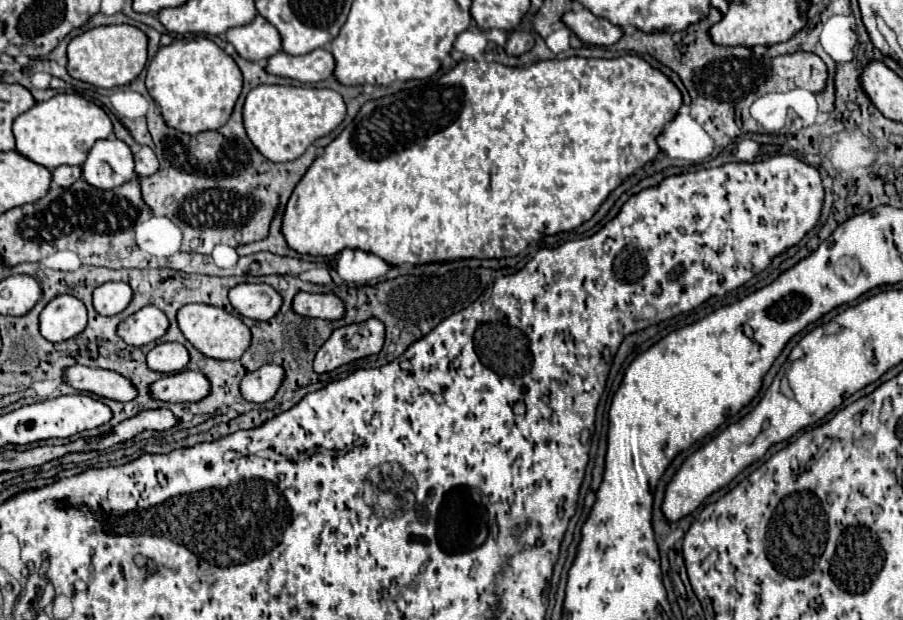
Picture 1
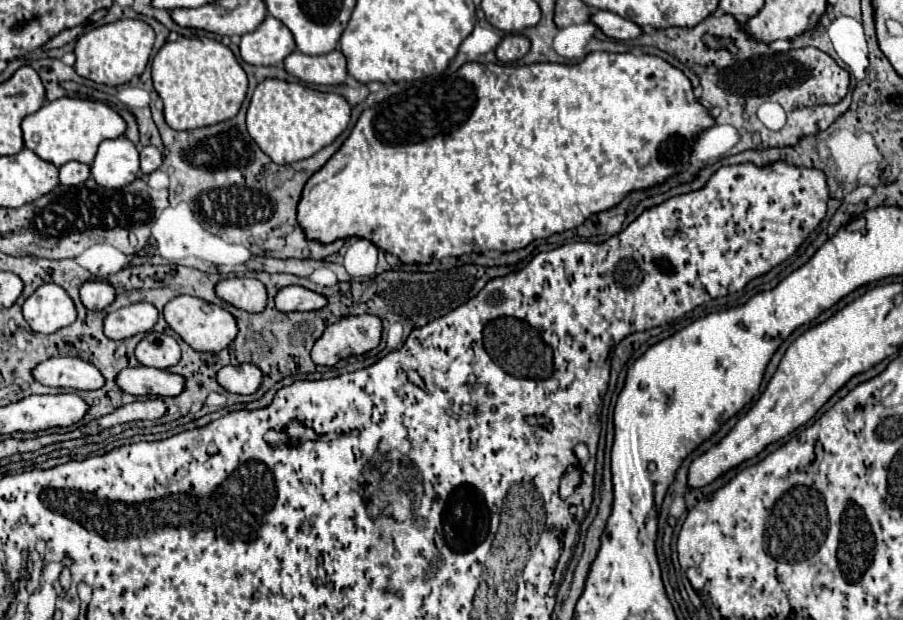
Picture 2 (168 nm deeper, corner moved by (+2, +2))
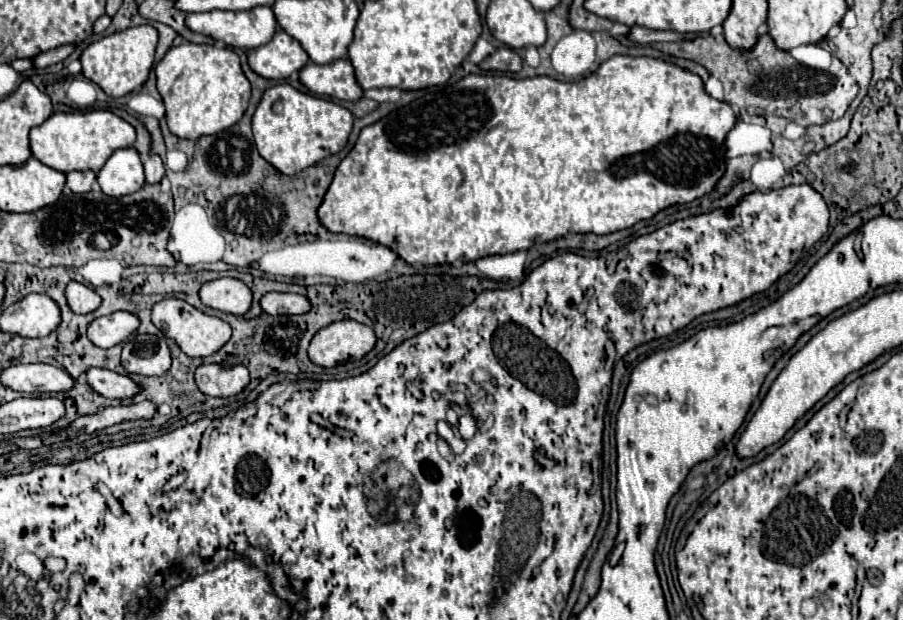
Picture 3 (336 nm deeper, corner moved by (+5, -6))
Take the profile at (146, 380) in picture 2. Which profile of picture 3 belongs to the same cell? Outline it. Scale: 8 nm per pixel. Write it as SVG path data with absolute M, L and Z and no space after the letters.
M90 368L88 370L88 384L102 396L106 398L118 398L118 400L128 400L134 398L142 388L136 384L130 376L122 376L112 370L102 370L102 368Z

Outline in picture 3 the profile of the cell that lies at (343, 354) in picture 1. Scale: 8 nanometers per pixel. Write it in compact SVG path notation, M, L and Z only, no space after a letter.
M354 320L332 322L310 342L308 356L314 364L330 368L346 360L360 360L376 344L374 330Z

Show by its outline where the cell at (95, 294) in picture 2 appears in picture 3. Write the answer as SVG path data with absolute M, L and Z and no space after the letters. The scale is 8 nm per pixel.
M70 282L68 284L66 300L68 300L68 306L76 314L90 314L102 304L102 298L92 288L88 288L88 286L80 284L80 282Z

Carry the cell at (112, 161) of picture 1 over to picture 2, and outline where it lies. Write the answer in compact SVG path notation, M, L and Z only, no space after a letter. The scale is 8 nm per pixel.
M125 136L105 140L99 146L95 162L91 164L91 176L99 186L123 188L137 178L139 152Z

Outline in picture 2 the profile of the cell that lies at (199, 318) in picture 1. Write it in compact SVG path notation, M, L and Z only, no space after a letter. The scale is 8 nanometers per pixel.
M177 296L169 300L163 308L163 318L169 324L169 328L197 352L219 352L227 348L237 336L237 322L227 310L195 296Z

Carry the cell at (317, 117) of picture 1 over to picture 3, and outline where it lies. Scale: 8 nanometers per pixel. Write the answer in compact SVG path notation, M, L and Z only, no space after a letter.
M278 84L262 94L252 116L254 142L260 156L278 172L294 176L304 168L342 150L352 130L352 114L340 104L298 92L290 84Z

